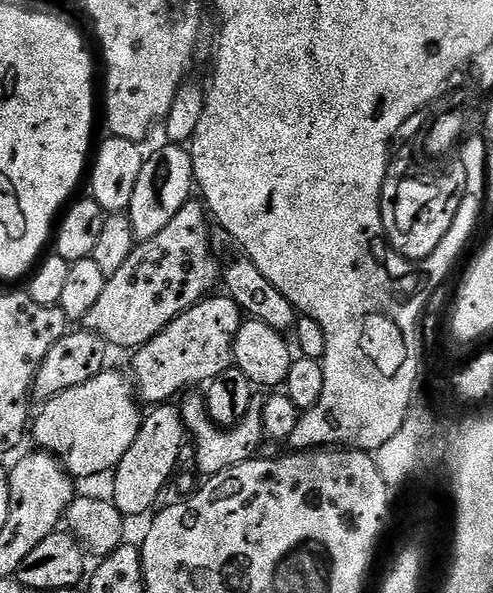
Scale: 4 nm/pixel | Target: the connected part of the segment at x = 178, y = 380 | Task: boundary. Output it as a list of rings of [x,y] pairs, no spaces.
[[[207,295],[201,301],[197,301],[190,307],[187,311],[183,311],[178,315],[178,317],[171,322],[167,327],[163,327],[163,331],[159,331],[159,335],[155,335],[153,338],[150,339],[147,344],[141,346],[140,349],[136,350],[132,354],[133,357],[133,373],[131,372],[131,384],[135,390],[136,396],[140,398],[142,402],[146,406],[152,407],[154,405],[163,405],[174,400],[173,396],[176,393],[184,394],[186,391],[184,389],[189,389],[192,385],[200,385],[204,386],[206,383],[213,381],[216,379],[217,376],[223,374],[223,371],[227,371],[229,368],[234,366],[233,363],[233,344],[235,343],[235,335],[239,331],[239,327],[241,326],[241,322],[243,320],[243,314],[241,308],[229,298],[227,295],[220,295],[221,297],[217,297],[218,295]]]

